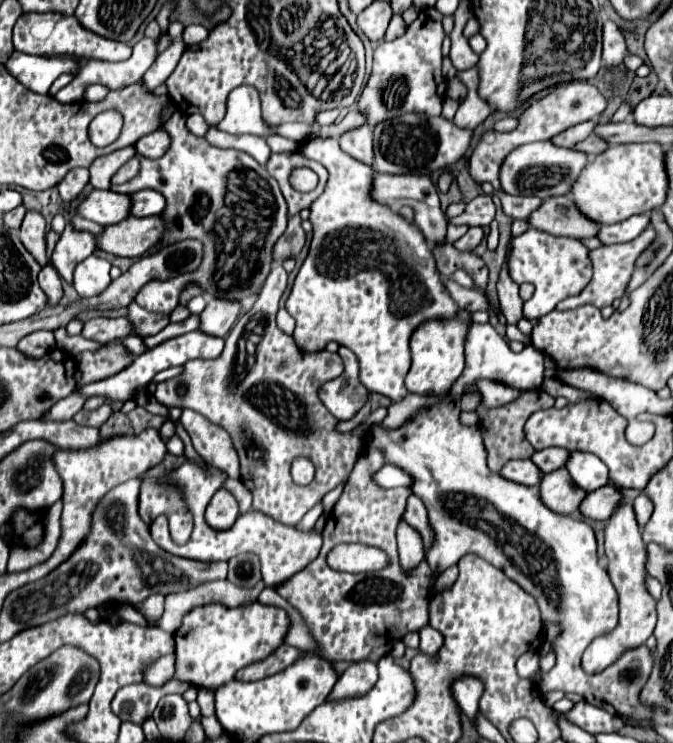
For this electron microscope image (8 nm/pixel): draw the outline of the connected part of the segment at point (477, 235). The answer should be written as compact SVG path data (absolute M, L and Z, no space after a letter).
M469 227L469 231L463 237L459 237L453 245L457 251L473 251L481 243L481 239L483 239L483 229L481 227Z

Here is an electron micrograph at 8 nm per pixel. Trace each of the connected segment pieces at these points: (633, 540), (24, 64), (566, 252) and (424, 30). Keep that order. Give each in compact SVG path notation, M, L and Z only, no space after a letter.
M627 501L619 503L615 513L607 521L605 553L609 557L609 567L607 567L609 577L619 593L619 623L613 631L605 633L603 637L593 639L591 645L587 647L587 651L583 655L583 669L587 673L599 673L601 669L613 665L615 659L619 659L625 651L643 645L651 637L651 633L655 629L655 621L657 621L655 599L645 591L647 549L645 549L645 543L641 539L641 529L637 525L633 505Z
M13 53L9 61L5 63L7 71L19 79L23 85L31 87L35 93L47 95L51 83L63 75L69 73L69 57L59 57L59 59L39 59L39 57L29 57L23 53Z
M527 229L523 235L513 237L511 253L507 257L507 267L517 283L533 283L535 293L523 307L523 317L535 321L555 309L559 301L571 295L579 295L591 281L593 267L587 259L587 247L571 237L553 237L545 231Z
M435 7L431 9L423 9L421 15L407 27L407 33L397 37L391 43L381 43L375 49L373 55L373 71L371 77L359 97L359 111L363 111L367 115L367 123L375 125L383 119L395 117L395 115L403 115L403 113L425 113L425 115L439 115L441 113L441 103L445 99L447 93L447 81L441 73L441 43L445 39L445 31L441 25L443 15L439 11L435 11Z

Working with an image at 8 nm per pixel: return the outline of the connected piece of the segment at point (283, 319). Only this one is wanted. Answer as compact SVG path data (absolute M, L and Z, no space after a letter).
M280 308L276 316L277 326L286 334L292 335L295 329L295 320L285 308Z

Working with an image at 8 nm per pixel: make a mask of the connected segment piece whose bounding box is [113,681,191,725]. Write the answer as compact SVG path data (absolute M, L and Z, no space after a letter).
M171 681L163 687L154 687L145 682L131 683L121 687L113 697L113 713L121 721L143 723L155 710L159 700L166 694L183 694L191 685Z

